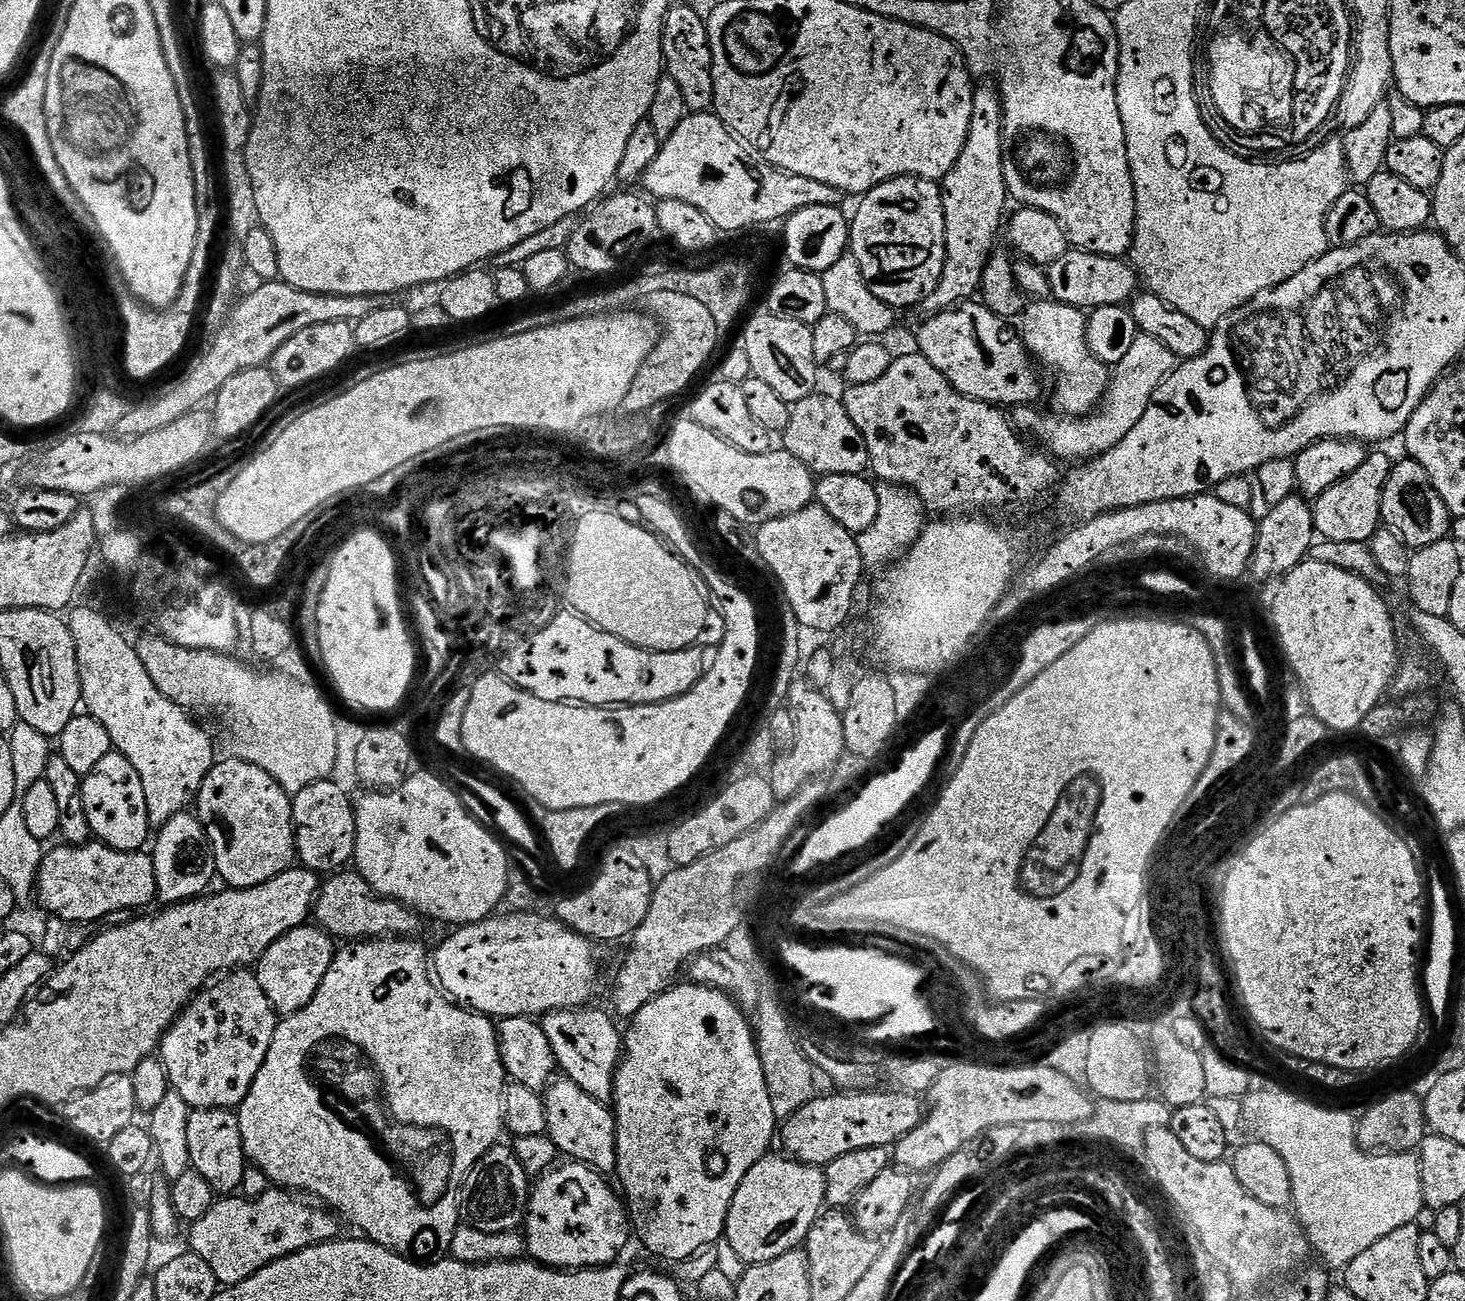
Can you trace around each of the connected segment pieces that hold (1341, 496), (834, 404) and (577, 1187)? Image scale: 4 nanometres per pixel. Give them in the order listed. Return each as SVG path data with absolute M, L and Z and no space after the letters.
M1384 452L1365 455L1362 466L1358 466L1354 474L1342 478L1342 482L1330 486L1326 494L1319 496L1312 509L1317 533L1332 544L1367 545L1373 534L1382 527L1382 494L1393 463L1393 457L1388 457Z
M813 394L802 398L792 405L790 426L782 434L783 451L789 452L798 462L802 462L817 477L826 475L858 475L869 471L868 447L866 438L862 438L862 430L850 422L850 414L846 414L843 399L832 396Z
M575 1162L561 1166L543 1173L529 1193L524 1223L527 1253L533 1261L557 1270L609 1267L632 1236L627 1207L595 1168Z

